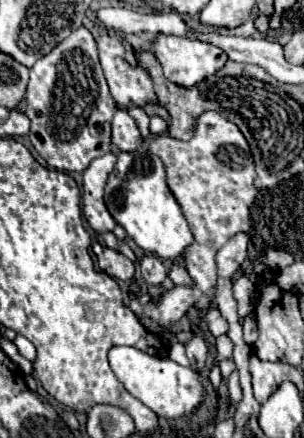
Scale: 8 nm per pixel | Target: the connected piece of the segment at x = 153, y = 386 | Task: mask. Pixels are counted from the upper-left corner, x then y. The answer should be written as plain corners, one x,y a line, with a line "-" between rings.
112,347
108,359
114,375
126,387
126,391
132,393
136,399
140,399
146,407
150,407
158,417
164,417
168,421
186,417
194,413
204,399
204,387
200,383
200,375
190,367
174,363
168,357
156,359
134,347

